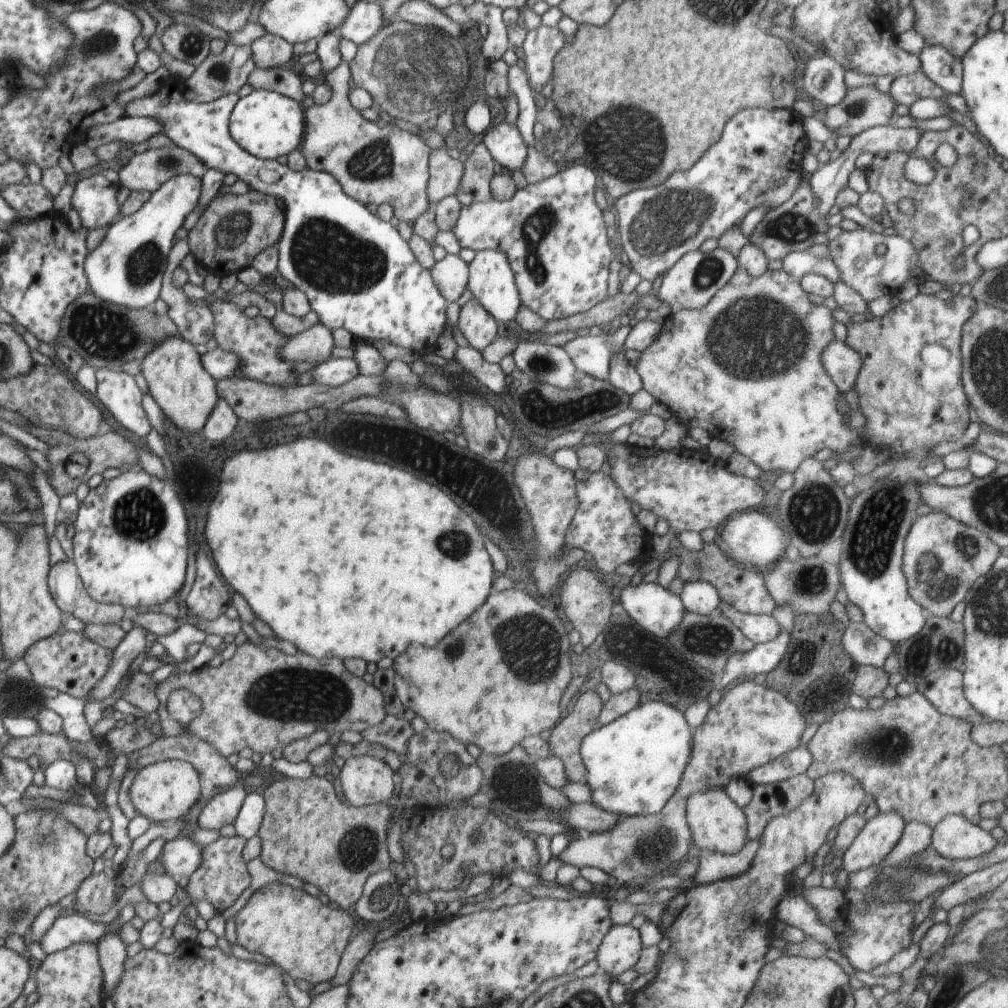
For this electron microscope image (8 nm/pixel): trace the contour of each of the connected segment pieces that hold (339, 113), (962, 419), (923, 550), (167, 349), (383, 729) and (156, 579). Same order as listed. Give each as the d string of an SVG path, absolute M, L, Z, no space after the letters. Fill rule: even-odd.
M344 61L326 75L332 89L331 99L307 110L304 145L299 150L308 168L332 174L344 194L363 205L390 204L400 221L412 224L424 211L433 207L427 200L431 150L408 126L395 124L380 128L378 123L364 119L348 98L350 78L349 64Z
M919 293L915 298L910 301L901 301L901 303L893 308L886 316L882 318L876 318L872 321L867 321L864 318L852 320L847 325L848 336L846 344L853 348L858 356L861 358L863 364L862 370L859 372L857 383L854 389L859 396L859 411L866 417L866 424L863 426L867 438L864 440L864 446L870 444L870 447L875 449L886 449L888 451L894 450L895 453L906 453L910 450L916 450L916 448L924 448L924 446L935 448L942 441L956 441L965 432L968 424L970 423L968 417L969 400L963 389L962 382L962 361L961 352L959 346L961 343L961 332L963 324L976 312L976 300L970 296L964 296L962 294L955 295L950 300L942 300L936 295L923 295Z
M924 511L912 523L903 542L903 573L911 597L928 615L948 617L954 606L965 598L972 584L990 570L1002 553L1003 550L978 529L962 524L944 512Z
M176 335L151 350L141 362L141 373L148 390L160 405L169 422L182 432L202 432L219 402L215 377L202 366L200 352L195 345Z
M386 715L380 724L365 729L361 736L370 744L380 744L392 752L405 754L409 738L413 733L414 729L410 722L393 715Z
M135 469L121 473L118 477L110 480L103 480L96 488L90 489L84 501L81 502L80 508L77 510L75 519L72 521L74 526L74 537L71 539L71 560L76 565L78 574L83 580L83 585L87 588L87 594L97 603L124 605L130 611L135 611L139 606L147 607L156 604L162 604L172 598L184 584L184 576L186 576L186 558L188 558L188 522L184 516L184 508L176 496L176 492L166 486L162 480L158 480L156 476L148 474L148 472Z

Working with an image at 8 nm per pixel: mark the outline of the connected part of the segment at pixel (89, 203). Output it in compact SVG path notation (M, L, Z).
M102 172L76 183L71 206L78 211L81 224L88 231L112 225L121 218L117 190L118 186L106 179Z

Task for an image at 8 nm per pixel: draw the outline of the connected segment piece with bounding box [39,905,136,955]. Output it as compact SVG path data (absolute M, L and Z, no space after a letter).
M125 905L120 911L120 916L110 924L91 922L78 914L64 915L54 921L39 943L47 955L79 942L97 944L99 938L105 935L108 929L114 929L119 934L119 926L122 923L130 923L134 915L136 915L135 907L132 905Z

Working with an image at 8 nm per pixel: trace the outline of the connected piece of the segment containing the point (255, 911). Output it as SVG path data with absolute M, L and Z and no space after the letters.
M274 882L265 885L250 897L247 904L237 912L235 922L237 943L240 946L246 948L248 952L266 956L283 970L285 976L290 976L294 980L298 978L314 985L335 978L344 949L350 942L350 934L354 930L351 911L344 912L338 908L330 908L328 904L322 904L318 898L302 890L284 884L274 884Z

